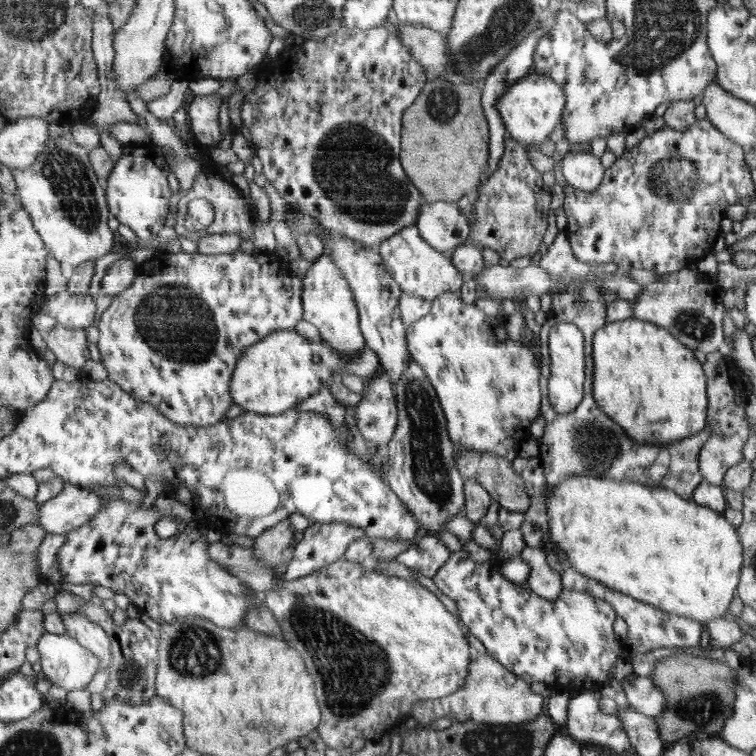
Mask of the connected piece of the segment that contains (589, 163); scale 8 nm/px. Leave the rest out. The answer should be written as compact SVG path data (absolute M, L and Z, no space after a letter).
M568 152L562 159L562 174L565 181L576 190L596 192L606 175L601 158L592 153Z

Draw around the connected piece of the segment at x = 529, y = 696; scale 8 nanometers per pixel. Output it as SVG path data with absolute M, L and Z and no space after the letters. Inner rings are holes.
M493 655L473 656L465 685L447 698L433 700L433 704L417 704L413 716L425 720L425 726L444 718L454 722L477 721L480 723L526 723L538 719L545 708L545 698L535 694L527 681L511 673Z

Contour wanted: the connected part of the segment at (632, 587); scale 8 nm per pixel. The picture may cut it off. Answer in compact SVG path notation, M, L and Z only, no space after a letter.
M575 476L570 480L565 480L559 485L547 484L547 516L549 518L549 534L546 543L558 550L566 553L568 560L577 572L598 580L606 586L632 596L638 601L653 605L663 612L679 615L693 619L705 626L710 620L722 617L727 612L729 602L736 594L736 586L739 580L739 569L742 561L742 548L737 538L736 527L731 526L723 515L713 509L705 508L704 505L695 504L691 499L681 498L679 494L673 492L671 486L653 485L644 481L619 481L611 478L594 478L593 476Z

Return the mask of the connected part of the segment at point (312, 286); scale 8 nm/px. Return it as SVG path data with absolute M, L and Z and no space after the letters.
M329 253L325 254L319 261L313 263L305 274L303 280L303 304L304 319L313 324L319 331L321 338L326 341L335 352L339 352L345 358L355 358L359 356L368 346L364 334L360 328L360 312L355 300L355 294L349 284L349 280L341 275L341 270Z

